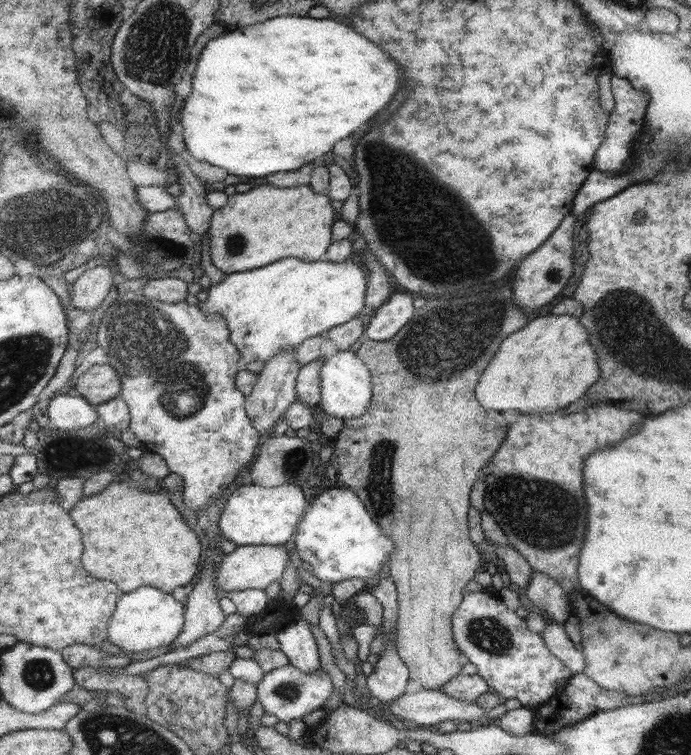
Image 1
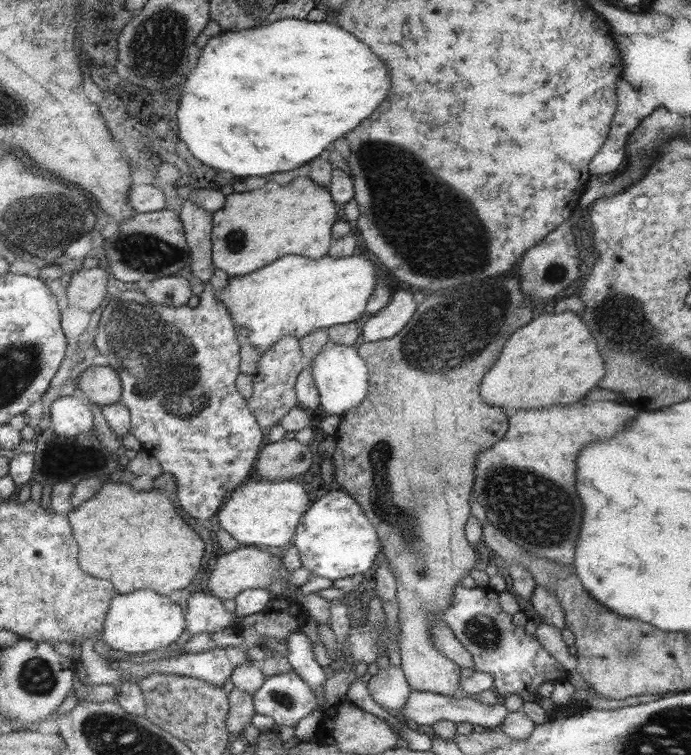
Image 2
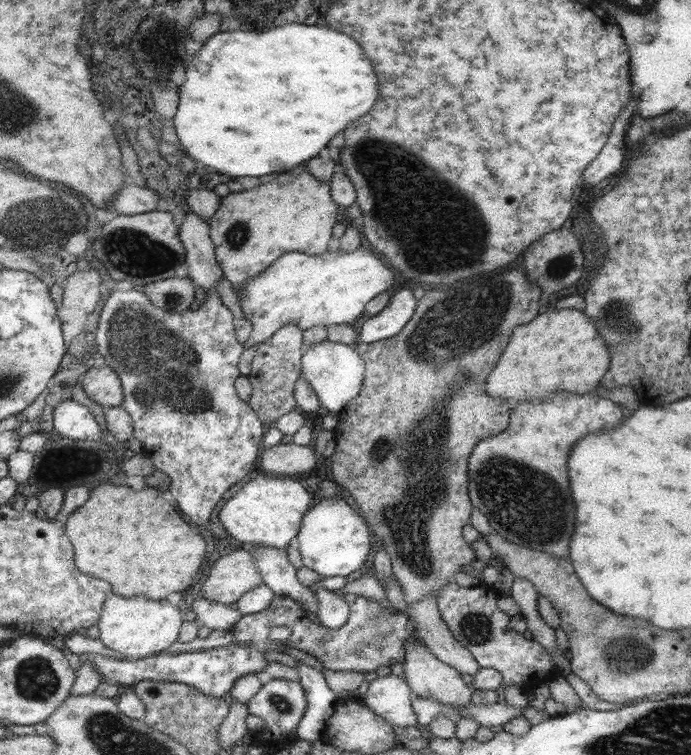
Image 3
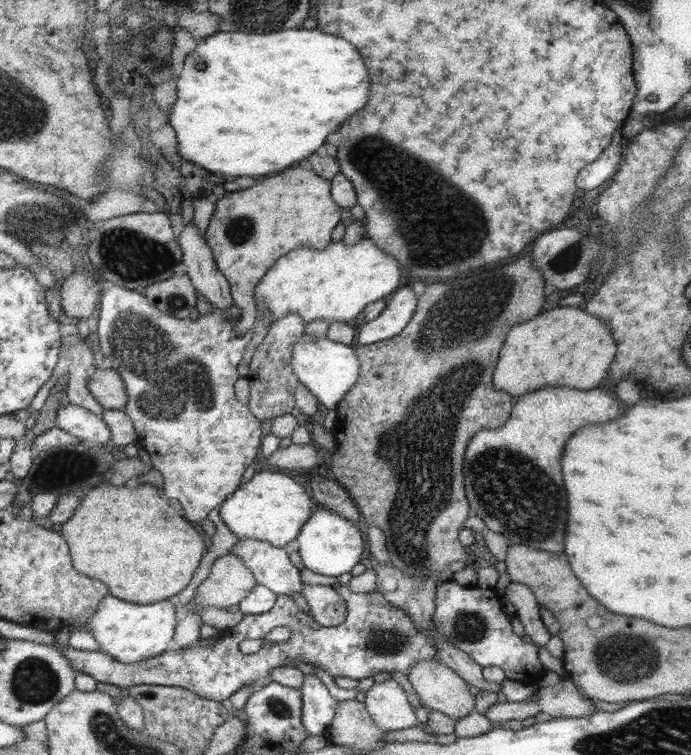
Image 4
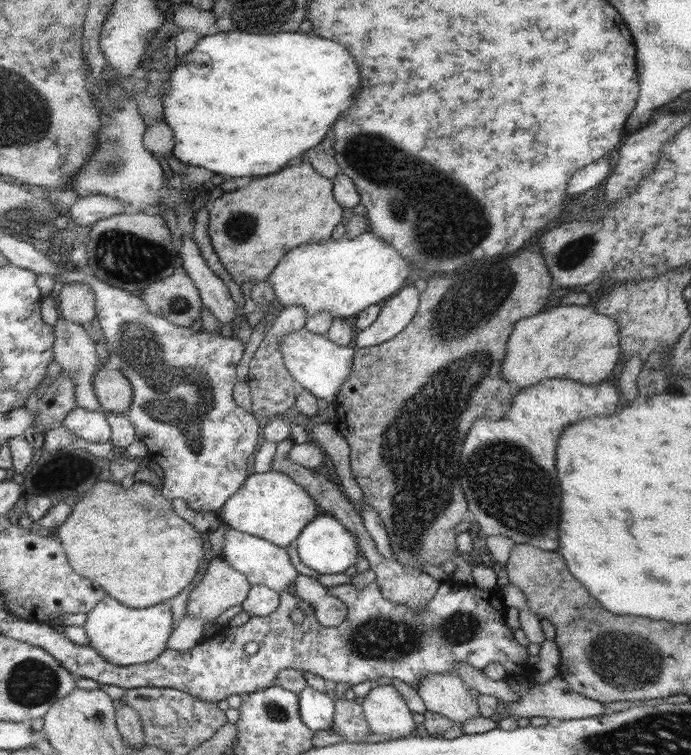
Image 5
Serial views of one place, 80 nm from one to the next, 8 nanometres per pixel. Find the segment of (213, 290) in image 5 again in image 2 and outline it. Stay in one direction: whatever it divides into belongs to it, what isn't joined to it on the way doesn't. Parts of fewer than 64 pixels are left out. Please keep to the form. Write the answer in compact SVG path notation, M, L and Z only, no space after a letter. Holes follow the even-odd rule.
M183 199L178 217L183 228L183 238L192 253L190 271L201 282L208 282L215 268L211 259L212 212L203 210L189 199Z

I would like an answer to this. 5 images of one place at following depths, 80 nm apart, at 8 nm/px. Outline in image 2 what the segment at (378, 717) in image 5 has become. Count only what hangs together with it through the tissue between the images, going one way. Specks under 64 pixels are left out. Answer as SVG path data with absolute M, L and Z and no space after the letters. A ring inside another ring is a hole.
M388 665L377 669L366 684L369 696L393 716L402 719L401 706L409 694L410 686L405 680L400 665Z

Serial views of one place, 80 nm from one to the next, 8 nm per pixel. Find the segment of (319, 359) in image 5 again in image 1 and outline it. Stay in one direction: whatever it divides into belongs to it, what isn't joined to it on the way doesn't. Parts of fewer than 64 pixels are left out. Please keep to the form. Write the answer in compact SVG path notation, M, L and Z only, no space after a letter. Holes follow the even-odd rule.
M337 350L336 353L323 360L324 366L320 371L320 403L323 412L330 417L341 419L362 416L368 410L373 395L367 365L357 353L348 350Z

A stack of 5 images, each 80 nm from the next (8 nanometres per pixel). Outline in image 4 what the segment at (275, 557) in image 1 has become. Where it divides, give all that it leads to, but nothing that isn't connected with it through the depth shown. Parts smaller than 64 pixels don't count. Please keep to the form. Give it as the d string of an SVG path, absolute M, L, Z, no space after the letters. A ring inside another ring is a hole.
M227 553L213 561L209 575L197 587L193 598L194 612L237 605L256 586L257 581L243 561Z

